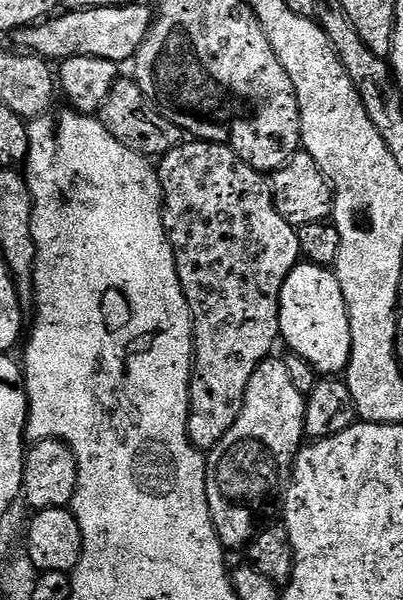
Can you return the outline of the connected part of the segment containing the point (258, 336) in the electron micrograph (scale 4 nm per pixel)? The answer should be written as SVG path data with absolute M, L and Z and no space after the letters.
M186 140L183 146L174 146L170 151L167 149L161 155L162 163L157 163L158 180L162 183L162 223L166 229L166 235L170 241L170 247L176 260L176 272L180 276L182 291L186 297L186 303L190 309L190 316L194 320L194 365L190 376L190 415L188 416L188 432L190 443L198 450L209 452L219 440L236 424L236 416L240 416L240 408L244 408L244 396L248 388L248 380L252 380L252 372L266 358L271 357L274 341L279 341L278 332L278 309L280 308L280 292L284 288L284 280L299 265L303 257L298 231L295 227L280 216L280 212L274 206L272 186L264 179L263 171L253 170L247 162L240 160L236 152L230 146L224 146L220 142L204 142L201 140Z

